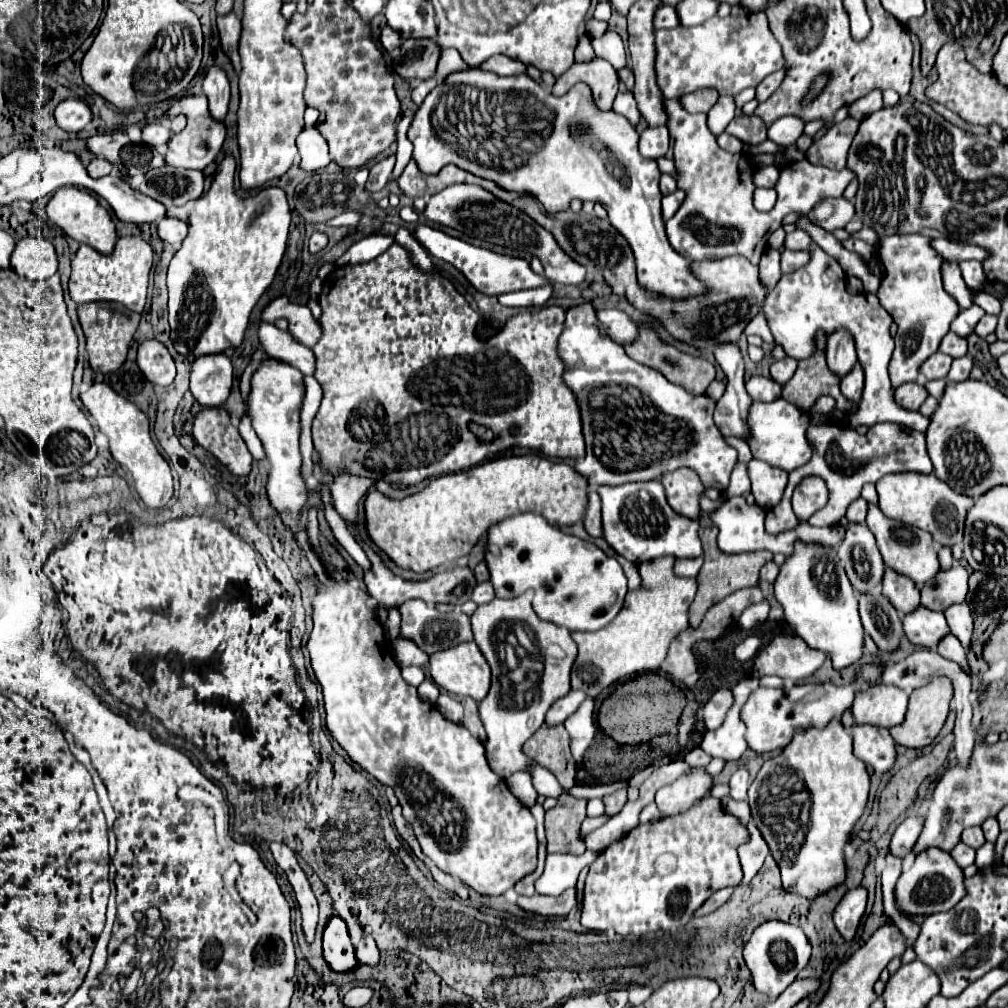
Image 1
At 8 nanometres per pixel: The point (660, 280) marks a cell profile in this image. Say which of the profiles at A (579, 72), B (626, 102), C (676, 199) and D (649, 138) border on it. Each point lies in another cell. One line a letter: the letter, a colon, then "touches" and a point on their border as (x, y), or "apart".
A: touches (588, 88)
B: touches (624, 116)
C: touches (660, 209)
D: touches (640, 153)

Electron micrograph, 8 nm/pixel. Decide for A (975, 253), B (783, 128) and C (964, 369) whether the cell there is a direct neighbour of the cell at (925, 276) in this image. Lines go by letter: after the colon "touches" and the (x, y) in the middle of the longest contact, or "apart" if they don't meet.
A: touches (935, 249)
B: apart
C: apart

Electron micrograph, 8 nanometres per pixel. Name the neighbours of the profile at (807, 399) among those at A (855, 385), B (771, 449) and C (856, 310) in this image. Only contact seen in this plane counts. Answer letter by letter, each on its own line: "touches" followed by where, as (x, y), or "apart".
A: touches (844, 395)
B: touches (794, 404)
C: touches (814, 344)

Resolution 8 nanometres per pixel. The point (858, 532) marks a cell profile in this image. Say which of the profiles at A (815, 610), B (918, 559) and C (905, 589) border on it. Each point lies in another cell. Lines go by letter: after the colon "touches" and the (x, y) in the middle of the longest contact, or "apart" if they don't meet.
A: touches (845, 572)
B: touches (876, 544)
C: touches (883, 576)

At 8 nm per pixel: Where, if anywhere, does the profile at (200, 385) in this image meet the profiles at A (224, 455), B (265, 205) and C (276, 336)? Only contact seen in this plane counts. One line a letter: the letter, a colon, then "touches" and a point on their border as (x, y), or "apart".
A: touches (211, 407)
B: touches (211, 354)
C: apart

